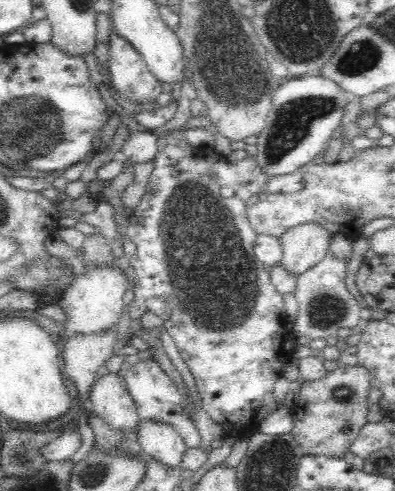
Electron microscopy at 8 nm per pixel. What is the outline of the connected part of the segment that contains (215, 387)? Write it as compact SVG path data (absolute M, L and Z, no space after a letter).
M182 131L173 133L166 139L158 139L158 153L154 160L154 171L148 180L145 195L139 206L131 210L129 216L130 224L127 233L130 239L137 245L137 254L130 258L133 281L127 302L129 308L127 316L131 319L140 318L148 310L146 306L147 297L162 298L171 305L172 313L167 320L168 331L177 345L178 352L188 364L188 367L191 368L199 394L203 399L205 410L209 413L209 416L216 420L226 421L227 426L230 427L229 432L236 437L257 432L259 420L277 407L272 401L273 385L283 375L283 366L290 362L297 346L293 331L288 327L289 322L284 311L283 297L273 291L271 285L269 285L269 268L256 260L254 245L258 235L254 232L248 217L245 216L245 200L250 200L253 194L269 193L271 190L281 190L281 192L287 192L287 196L289 196L301 192L305 186L307 186L307 183L305 183L301 173L295 174L295 176L283 176L283 178L275 178L275 176L265 174L259 168L251 149L242 160L230 161L226 156L217 154L213 148L192 147L186 141Z

